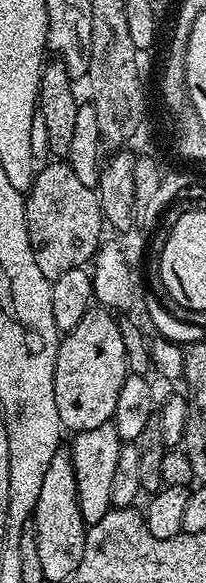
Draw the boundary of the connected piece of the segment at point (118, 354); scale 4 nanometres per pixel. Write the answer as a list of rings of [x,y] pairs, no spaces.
[[[121,324],[115,328],[75,326],[60,339],[54,363],[54,397],[58,417],[71,418],[70,433],[93,430],[114,419],[119,392],[128,375],[121,328]]]

